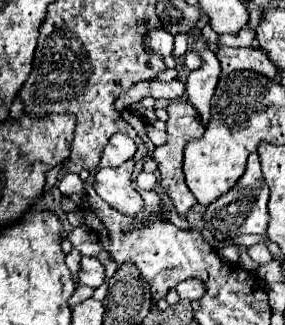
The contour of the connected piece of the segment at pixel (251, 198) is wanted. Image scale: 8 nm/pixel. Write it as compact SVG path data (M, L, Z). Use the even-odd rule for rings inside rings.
M253 152L247 160L245 174L235 182L235 186L205 208L203 224L217 240L233 238L239 234L263 234L267 230L267 226L263 226L263 210L267 210L267 202L269 202L269 188L263 182L259 156Z

